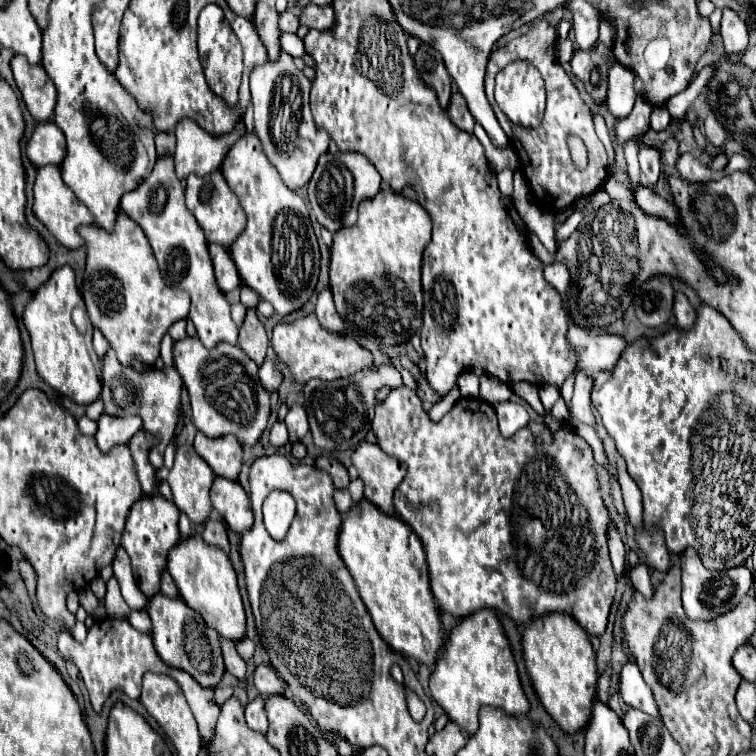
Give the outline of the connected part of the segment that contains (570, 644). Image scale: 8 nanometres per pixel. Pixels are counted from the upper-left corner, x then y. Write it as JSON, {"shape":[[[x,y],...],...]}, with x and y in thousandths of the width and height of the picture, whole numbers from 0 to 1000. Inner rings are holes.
{"shape":[[[750,812],[705,817],[692,836],[692,870],[705,910],[726,947],[753,971],[774,963],[790,913],[790,881],[779,841],[766,823]]]}

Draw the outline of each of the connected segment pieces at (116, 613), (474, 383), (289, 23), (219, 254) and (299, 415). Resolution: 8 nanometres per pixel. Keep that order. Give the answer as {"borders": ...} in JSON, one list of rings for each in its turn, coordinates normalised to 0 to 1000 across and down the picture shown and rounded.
{"borders":[[[[147,765],[142,770],[142,788],[139,788],[139,810],[144,817],[149,820],[168,820],[171,812],[176,810],[171,804],[171,799],[165,796],[163,786],[160,786],[160,778],[157,778],[157,770],[155,765]]],[[[612,492],[607,497],[604,508],[607,508],[607,516],[612,524],[626,524],[626,526],[634,524],[634,497],[628,497],[626,492]]],[[[374,16],[374,19],[369,21],[369,34],[372,34],[374,42],[393,42],[393,37],[396,37],[396,26],[393,26],[390,19],[385,19],[385,16]]],[[[276,323],[276,336],[279,336],[279,347],[284,354],[284,368],[287,376],[292,381],[292,386],[306,386],[316,378],[319,368],[313,362],[311,347],[306,344],[303,333],[298,328],[290,328],[287,323]]],[[[396,534],[385,537],[382,545],[380,545],[380,553],[377,553],[377,561],[380,561],[380,569],[382,569],[382,582],[388,587],[398,585],[403,579],[403,574],[409,571],[406,548],[403,548],[401,537],[396,537]]]]}

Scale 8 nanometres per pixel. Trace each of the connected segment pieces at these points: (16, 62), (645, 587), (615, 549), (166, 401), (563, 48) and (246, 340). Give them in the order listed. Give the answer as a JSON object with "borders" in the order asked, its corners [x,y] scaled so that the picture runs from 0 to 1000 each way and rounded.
{"borders":[[[[17,74],[15,93],[17,93],[22,116],[28,119],[30,135],[36,146],[41,148],[41,153],[49,161],[67,159],[75,124],[60,90],[54,85],[46,85],[46,87],[38,85],[36,77],[30,74]]],[[[843,746],[840,751],[835,751],[832,767],[835,767],[837,778],[840,778],[845,786],[851,786],[851,788],[856,788],[856,791],[864,788],[864,775],[861,775],[861,770],[858,770],[858,751],[856,751],[853,746]]],[[[808,688],[806,690],[806,728],[808,728],[808,743],[811,743],[811,751],[816,757],[816,762],[821,762],[827,757],[827,722],[824,722],[824,714],[819,709],[819,701],[816,701],[816,693]]],[[[147,460],[136,471],[134,529],[139,534],[139,545],[144,550],[187,550],[189,571],[194,571],[208,582],[205,590],[197,595],[197,608],[205,622],[216,616],[218,590],[231,574],[237,537],[239,537],[239,516],[242,516],[242,503],[231,487],[208,489],[205,484],[189,484],[189,489],[179,489],[176,484],[163,484]]],[[[747,50],[747,53],[739,53],[739,56],[737,56],[737,71],[739,71],[742,85],[750,85],[750,82],[753,82],[755,69],[758,69],[758,58],[755,58],[755,53],[753,53],[753,50]]],[[[327,407],[321,429],[316,434],[316,460],[327,466],[327,471],[343,484],[348,481],[356,460],[356,447],[351,442],[351,434],[340,418],[337,407]]]]}

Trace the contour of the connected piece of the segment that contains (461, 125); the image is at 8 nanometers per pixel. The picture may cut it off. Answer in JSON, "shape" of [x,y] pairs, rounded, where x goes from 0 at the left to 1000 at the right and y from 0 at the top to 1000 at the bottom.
{"shape":[[[604,122],[597,127],[597,138],[591,140],[591,151],[597,156],[597,161],[607,169],[607,172],[615,172],[615,175],[626,175],[628,169],[628,159],[618,143],[618,135],[612,132],[612,127]]]}

